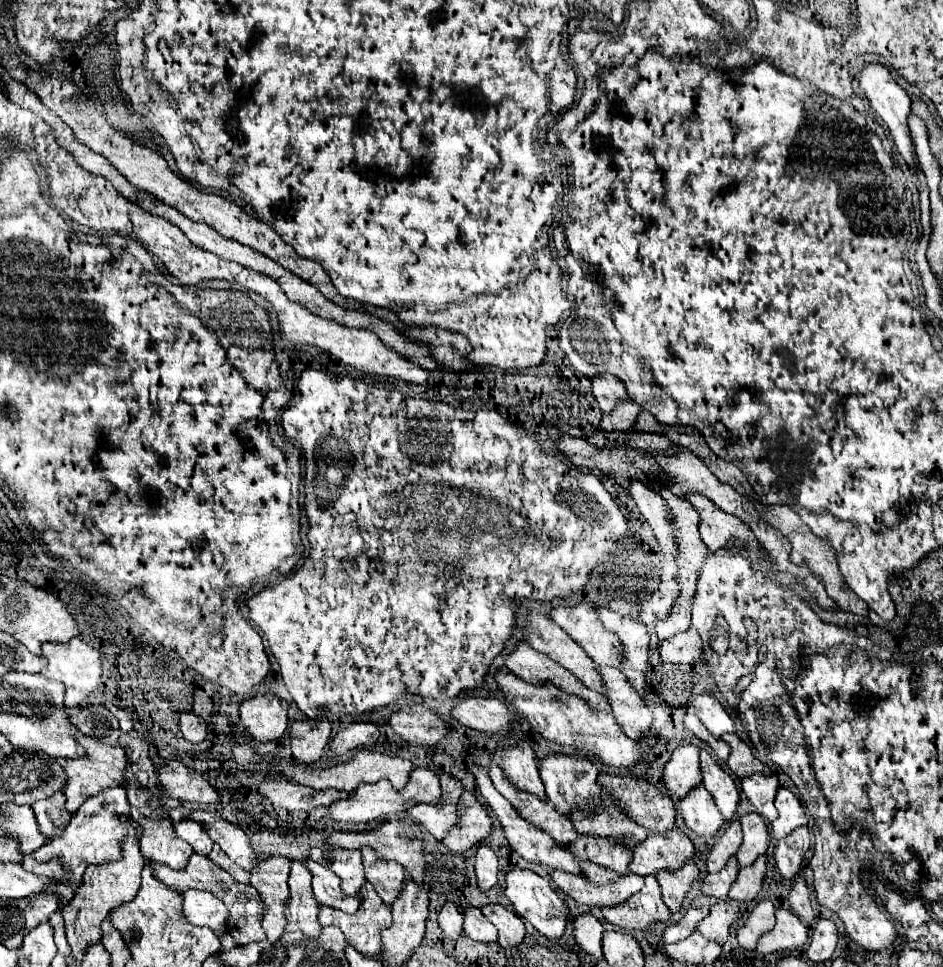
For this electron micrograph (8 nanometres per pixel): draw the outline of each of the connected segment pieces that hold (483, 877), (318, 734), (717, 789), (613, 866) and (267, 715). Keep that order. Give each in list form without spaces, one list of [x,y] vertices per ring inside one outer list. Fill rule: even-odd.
[[[479,846],[475,854],[475,874],[481,890],[489,890],[497,884],[497,856],[489,846]]]
[[[327,718],[317,720],[295,720],[289,728],[293,758],[313,764],[321,758],[323,748],[329,742],[331,722]]]
[[[701,750],[701,774],[703,786],[713,794],[719,812],[725,820],[731,820],[739,804],[739,790],[735,780],[719,766],[719,762],[713,760],[707,750]]]
[[[579,836],[577,842],[573,842],[569,850],[579,860],[589,860],[593,864],[601,864],[603,868],[619,872],[621,876],[629,874],[627,866],[629,866],[629,860],[631,860],[631,850],[623,848],[615,840]]]
[[[257,692],[253,698],[241,704],[239,716],[247,732],[257,742],[271,742],[283,736],[289,718],[287,702],[269,692]]]

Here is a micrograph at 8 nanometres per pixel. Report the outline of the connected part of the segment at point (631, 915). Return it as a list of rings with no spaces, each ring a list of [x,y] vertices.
[[[645,876],[643,890],[631,896],[625,904],[619,904],[617,908],[603,908],[601,912],[611,924],[627,932],[643,930],[651,924],[667,922],[673,918],[673,912],[669,912],[661,900],[661,888],[655,876]]]

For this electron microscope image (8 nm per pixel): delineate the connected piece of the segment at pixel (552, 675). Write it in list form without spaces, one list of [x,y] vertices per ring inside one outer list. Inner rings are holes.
[[[527,642],[517,644],[515,652],[507,656],[505,664],[515,676],[519,676],[521,680],[525,680],[529,684],[535,684],[535,686],[553,684],[555,688],[559,688],[567,694],[575,694],[575,696],[583,698],[593,710],[611,712],[609,700],[603,694],[597,694],[597,692],[585,688],[573,674],[569,674],[565,668],[561,668],[559,664],[549,660],[549,656],[533,650]]]

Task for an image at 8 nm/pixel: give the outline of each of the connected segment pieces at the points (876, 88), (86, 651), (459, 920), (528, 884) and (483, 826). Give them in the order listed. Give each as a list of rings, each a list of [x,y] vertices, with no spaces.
[[[869,64],[861,70],[859,74],[859,88],[865,92],[867,100],[871,102],[873,110],[885,120],[885,124],[889,126],[891,130],[891,136],[897,144],[897,150],[899,154],[905,158],[905,162],[909,164],[909,170],[913,174],[913,182],[915,182],[915,188],[917,192],[921,192],[921,184],[917,184],[917,176],[915,176],[915,170],[917,170],[917,164],[915,164],[915,150],[913,150],[913,136],[909,132],[909,124],[907,124],[907,118],[911,114],[911,98],[909,94],[893,80],[893,76],[889,74],[889,70],[881,64]]]
[[[73,638],[67,644],[45,642],[41,648],[43,648],[43,656],[49,660],[49,666],[47,666],[47,670],[43,674],[47,678],[59,680],[59,682],[63,682],[67,686],[65,706],[67,708],[71,708],[71,706],[83,706],[85,700],[87,700],[87,696],[91,692],[95,692],[97,686],[99,686],[99,678],[101,678],[101,656],[99,656],[99,650],[91,648],[89,644],[85,644],[79,638]]]
[[[447,902],[441,908],[441,912],[439,912],[439,926],[453,940],[457,940],[461,936],[461,932],[463,932],[463,914],[459,912],[459,908],[453,902]]]
[[[513,866],[505,874],[505,896],[509,898],[513,910],[529,924],[533,924],[543,936],[555,940],[563,934],[567,926],[567,904],[559,898],[551,882],[531,870],[523,870],[519,866]]]
[[[463,790],[457,802],[457,824],[445,834],[443,844],[453,852],[467,852],[491,834],[491,818],[473,792]]]

